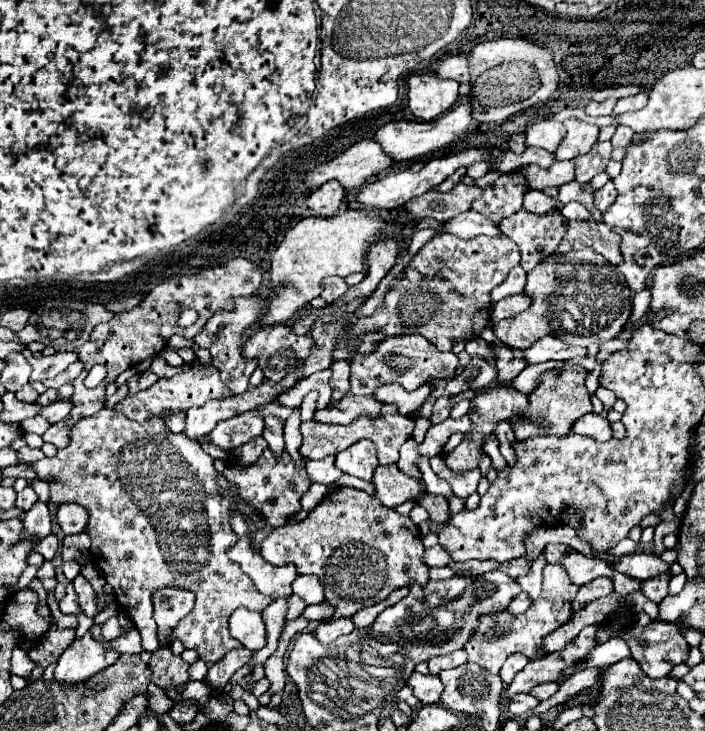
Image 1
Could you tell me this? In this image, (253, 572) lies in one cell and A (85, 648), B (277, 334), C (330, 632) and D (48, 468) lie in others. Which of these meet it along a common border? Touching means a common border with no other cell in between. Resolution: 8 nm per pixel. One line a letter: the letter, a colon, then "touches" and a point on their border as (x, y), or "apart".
A: apart
B: apart
C: apart
D: touches (251, 546)

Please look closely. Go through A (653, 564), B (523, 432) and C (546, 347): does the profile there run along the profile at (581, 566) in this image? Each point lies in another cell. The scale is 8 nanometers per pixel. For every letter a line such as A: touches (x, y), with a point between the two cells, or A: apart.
A: touches (611, 566)
B: apart
C: apart

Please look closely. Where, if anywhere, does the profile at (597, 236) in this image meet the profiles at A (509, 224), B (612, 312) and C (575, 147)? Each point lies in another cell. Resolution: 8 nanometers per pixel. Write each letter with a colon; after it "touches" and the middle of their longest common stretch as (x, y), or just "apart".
A: touches (562, 238)
B: touches (593, 250)
C: apart

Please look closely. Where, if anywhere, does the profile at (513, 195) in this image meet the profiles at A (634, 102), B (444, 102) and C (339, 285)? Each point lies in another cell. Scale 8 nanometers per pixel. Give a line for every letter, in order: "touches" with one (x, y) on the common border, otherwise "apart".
A: apart
B: apart
C: apart

